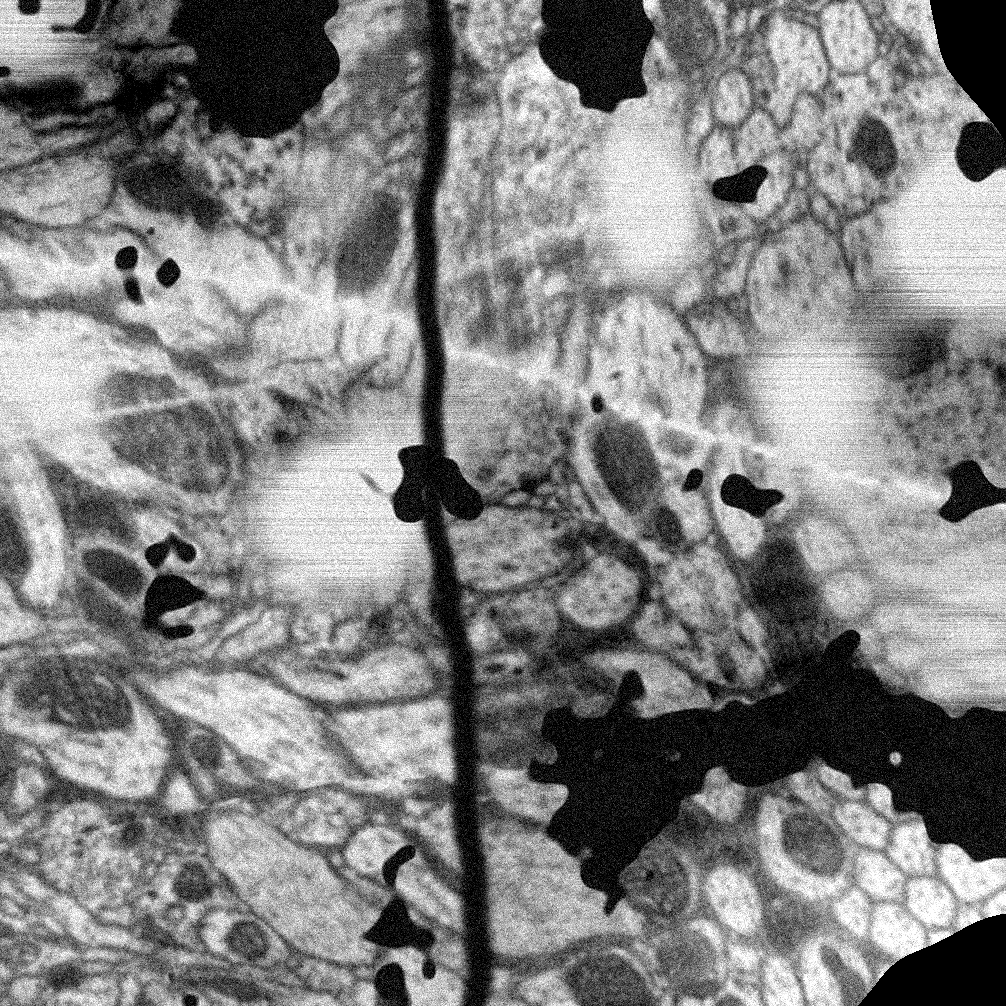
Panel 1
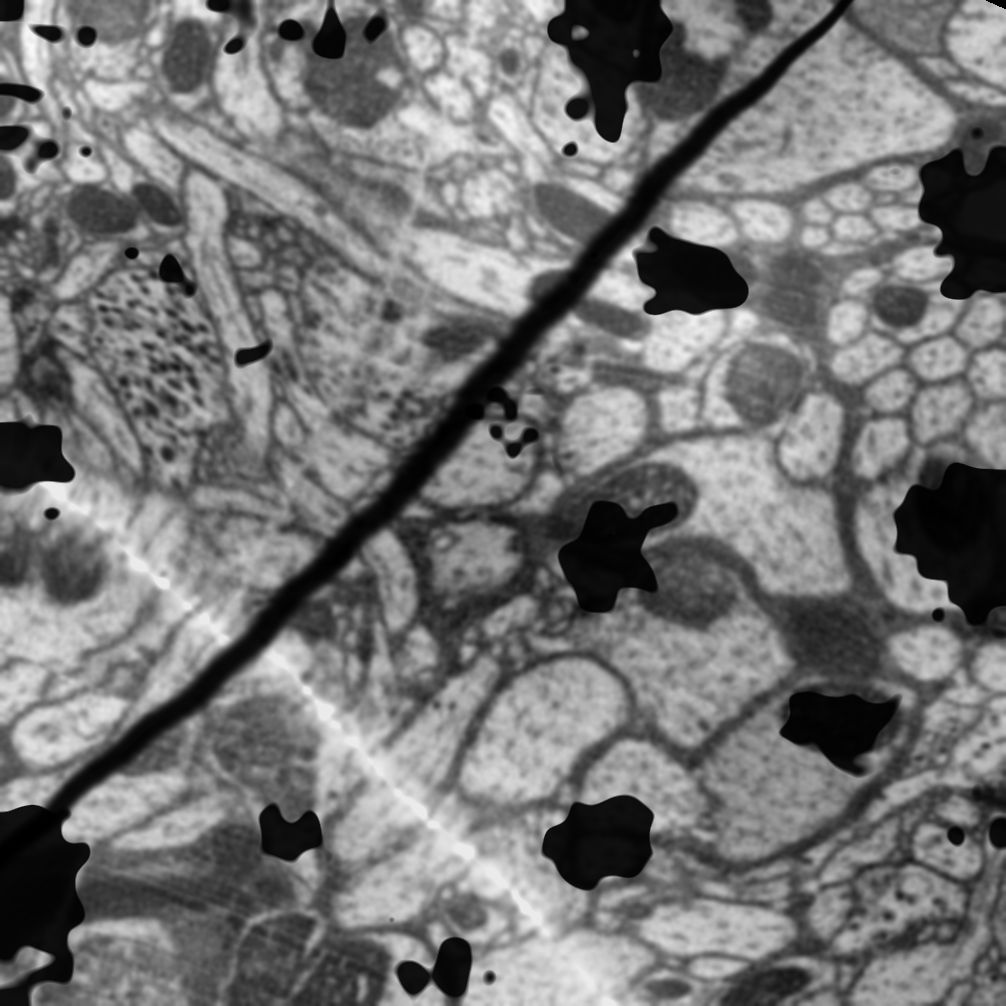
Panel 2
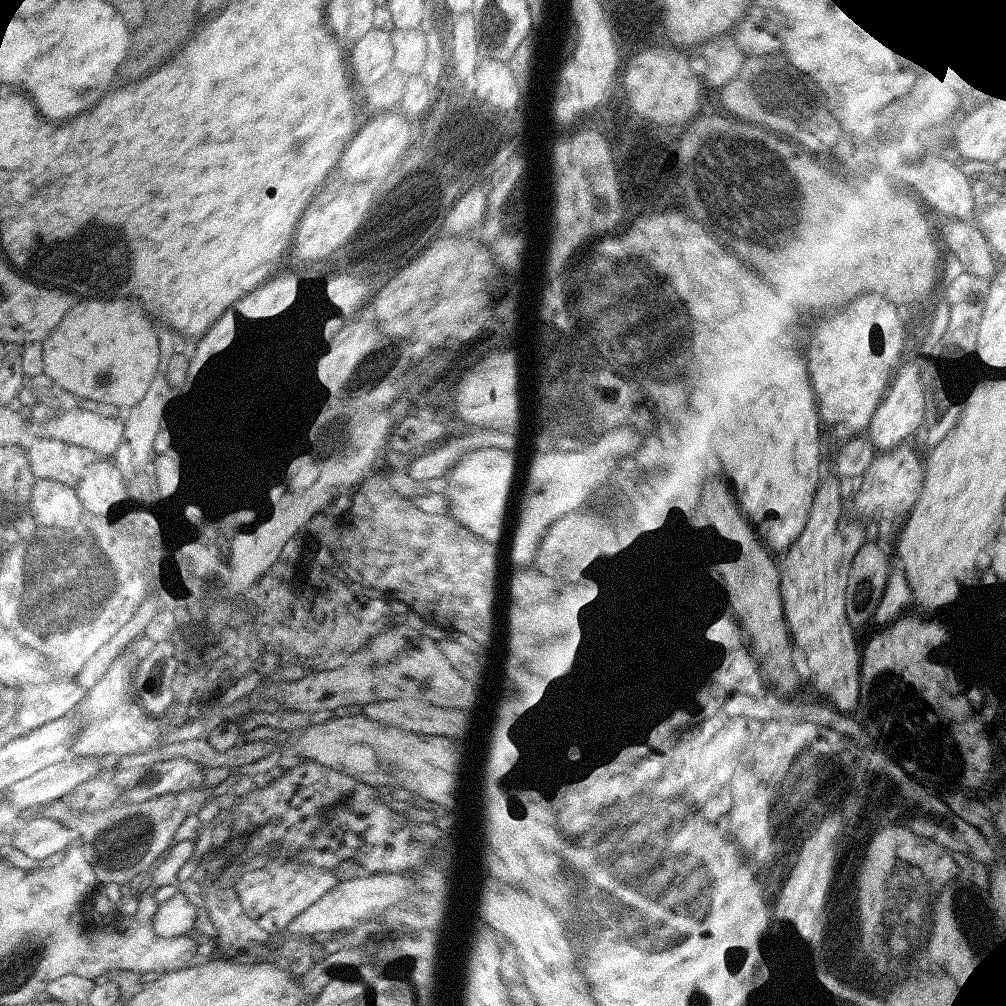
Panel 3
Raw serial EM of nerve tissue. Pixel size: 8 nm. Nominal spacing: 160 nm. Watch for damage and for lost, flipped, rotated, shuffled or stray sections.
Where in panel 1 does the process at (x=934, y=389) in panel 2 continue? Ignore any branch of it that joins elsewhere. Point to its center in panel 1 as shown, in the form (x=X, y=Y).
(x=864, y=828)

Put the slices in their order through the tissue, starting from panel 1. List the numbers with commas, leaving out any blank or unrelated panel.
1, 3, 2

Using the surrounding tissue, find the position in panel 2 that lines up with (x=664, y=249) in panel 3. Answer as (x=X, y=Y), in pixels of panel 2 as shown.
(x=763, y=628)

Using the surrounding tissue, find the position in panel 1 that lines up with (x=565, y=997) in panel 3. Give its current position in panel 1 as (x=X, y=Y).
(x=91, y=302)

